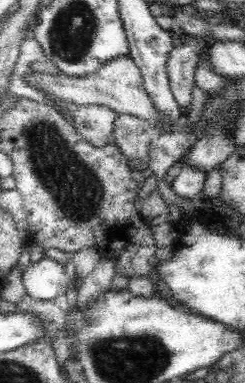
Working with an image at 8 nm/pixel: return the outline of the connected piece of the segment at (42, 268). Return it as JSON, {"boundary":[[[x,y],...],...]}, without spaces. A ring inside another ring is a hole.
{"boundary":[[[46,256],[31,263],[22,273],[21,281],[27,295],[36,301],[57,300],[66,294],[69,287],[62,264]]]}

